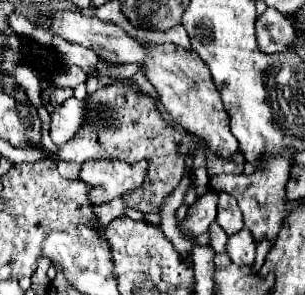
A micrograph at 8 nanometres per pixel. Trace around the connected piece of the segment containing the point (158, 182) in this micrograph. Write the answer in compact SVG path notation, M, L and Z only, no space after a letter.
M105 85L95 93L89 93L85 97L87 105L87 121L83 127L79 127L75 139L71 139L67 145L57 147L55 151L45 149L41 143L35 145L35 149L41 149L55 161L73 161L73 163L83 163L89 159L121 159L127 163L133 161L147 161L147 183L143 187L137 187L135 191L129 191L127 195L121 195L127 207L145 211L145 213L159 213L159 205L163 199L179 185L183 173L185 173L185 159L195 157L197 149L203 145L205 147L205 159L207 159L207 173L209 175L219 175L219 173L243 173L243 153L235 153L231 159L221 159L219 155L211 153L203 139L195 135L163 135L163 119L161 111L157 109L157 97L143 95L135 91L129 85Z

